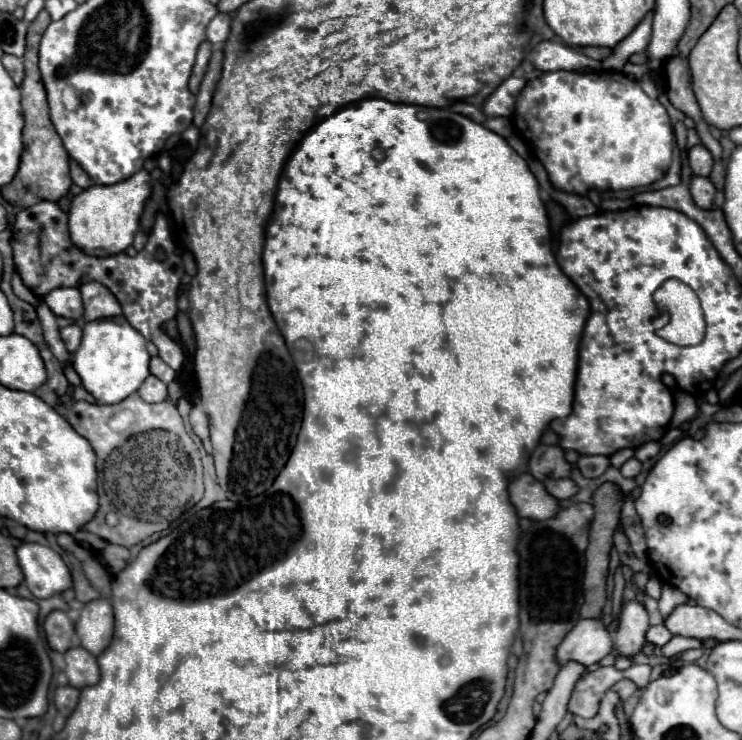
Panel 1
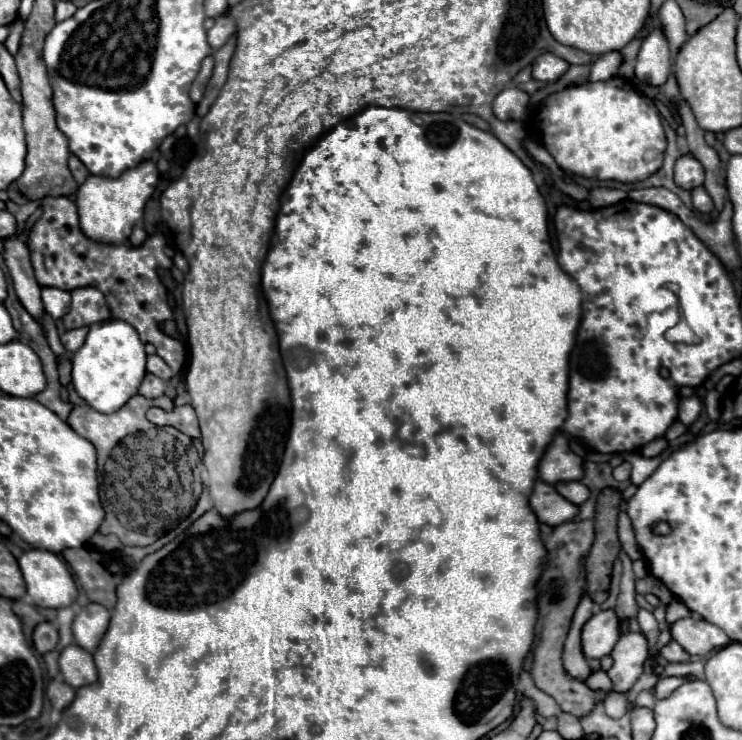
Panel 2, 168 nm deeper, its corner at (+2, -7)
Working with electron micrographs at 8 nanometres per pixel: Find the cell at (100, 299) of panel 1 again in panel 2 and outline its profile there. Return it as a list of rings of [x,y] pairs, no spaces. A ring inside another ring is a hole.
[[[82,287],[72,291],[70,311],[64,315],[62,321],[66,329],[78,329],[108,319],[112,319],[112,313],[104,295],[96,287]]]

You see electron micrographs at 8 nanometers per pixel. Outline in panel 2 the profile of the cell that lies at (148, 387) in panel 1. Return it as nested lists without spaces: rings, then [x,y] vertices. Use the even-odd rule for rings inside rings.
[[[146,373],[146,379],[142,381],[142,387],[138,389],[138,395],[148,397],[148,399],[156,399],[156,397],[164,395],[164,389],[166,389],[166,383],[162,379]]]

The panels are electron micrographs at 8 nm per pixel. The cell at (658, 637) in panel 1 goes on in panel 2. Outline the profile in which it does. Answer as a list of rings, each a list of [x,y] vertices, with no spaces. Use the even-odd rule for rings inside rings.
[[[674,639],[660,649],[660,655],[662,655],[666,661],[670,661],[670,663],[680,663],[680,661],[688,661],[688,659],[690,659],[690,655],[688,655]]]

